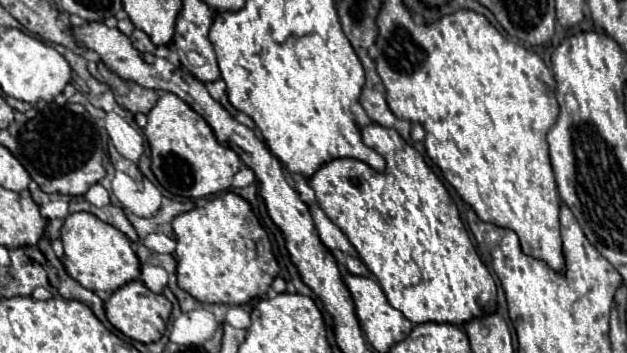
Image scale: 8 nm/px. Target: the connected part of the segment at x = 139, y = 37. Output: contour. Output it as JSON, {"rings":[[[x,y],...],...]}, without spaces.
{"rings":[[[134,29],[134,33],[130,35],[130,41],[132,45],[140,51],[140,53],[156,53],[156,45],[150,41],[150,37],[140,31],[140,29]]]}

